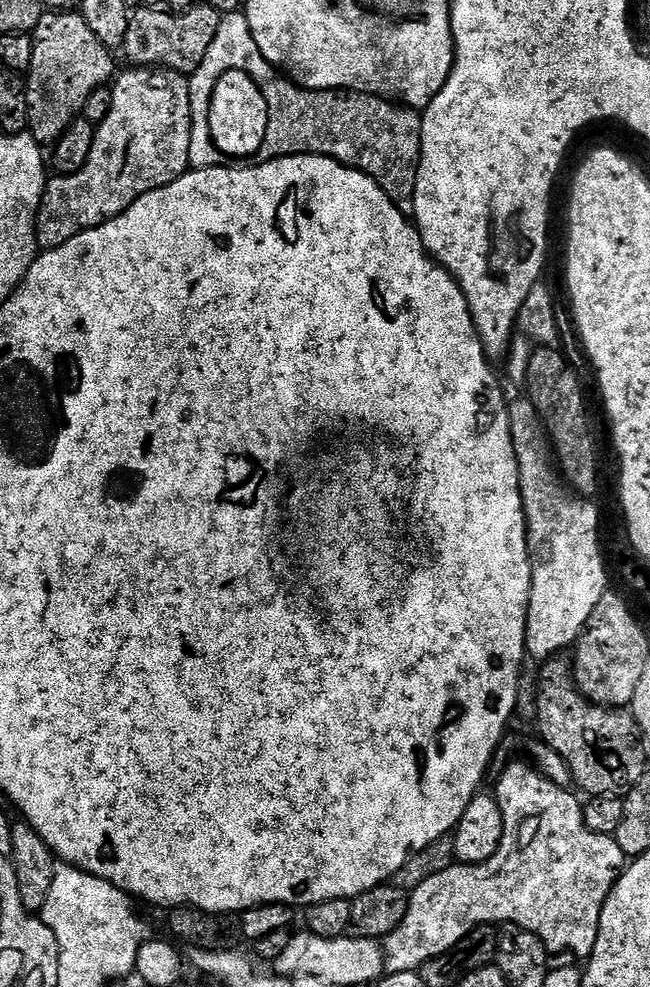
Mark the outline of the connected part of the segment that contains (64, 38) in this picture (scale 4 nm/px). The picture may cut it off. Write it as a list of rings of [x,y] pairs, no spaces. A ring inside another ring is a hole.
[[[49,11],[38,22],[34,40],[34,58],[32,59],[31,68],[26,73],[28,132],[34,137],[37,144],[52,146],[55,145],[57,140],[61,140],[64,137],[64,131],[75,120],[81,119],[87,99],[96,90],[105,87],[113,79],[117,68],[115,62],[112,61],[113,53],[94,34],[94,30],[90,30],[90,26],[86,26],[83,16],[75,11]]]

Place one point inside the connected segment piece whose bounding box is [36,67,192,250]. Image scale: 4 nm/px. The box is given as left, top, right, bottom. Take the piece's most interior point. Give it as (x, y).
(144, 143)

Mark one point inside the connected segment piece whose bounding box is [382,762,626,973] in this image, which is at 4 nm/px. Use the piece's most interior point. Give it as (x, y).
(552, 875)

